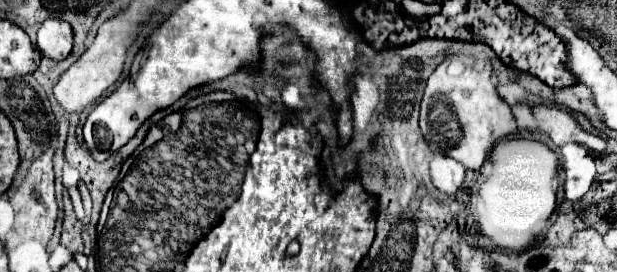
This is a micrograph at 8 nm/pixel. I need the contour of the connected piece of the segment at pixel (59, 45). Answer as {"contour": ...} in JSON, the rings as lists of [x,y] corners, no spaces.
{"contour":[[[47,18],[37,32],[37,46],[45,56],[53,60],[65,60],[73,48],[71,24],[59,18]]]}

